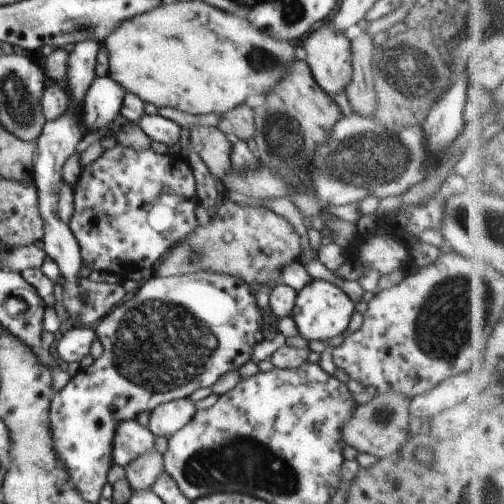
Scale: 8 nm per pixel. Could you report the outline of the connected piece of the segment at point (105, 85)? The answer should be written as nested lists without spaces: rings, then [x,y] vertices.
[[[110,75],[96,76],[92,84],[88,87],[85,99],[80,106],[80,118],[86,124],[87,132],[99,130],[104,125],[112,122],[118,114],[121,114],[125,94],[124,87]]]

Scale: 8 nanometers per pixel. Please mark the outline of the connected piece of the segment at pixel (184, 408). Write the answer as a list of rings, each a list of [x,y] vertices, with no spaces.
[[[186,397],[159,405],[151,412],[148,428],[154,433],[155,437],[170,438],[194,418],[197,411],[194,403]]]

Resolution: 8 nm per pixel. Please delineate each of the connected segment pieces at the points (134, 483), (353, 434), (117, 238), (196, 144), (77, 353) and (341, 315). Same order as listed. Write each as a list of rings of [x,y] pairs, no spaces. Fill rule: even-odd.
[[[152,451],[133,460],[124,468],[126,471],[125,479],[132,492],[148,491],[163,471],[163,456],[158,451]]]
[[[378,393],[364,406],[353,410],[352,418],[343,426],[343,439],[358,452],[366,452],[379,459],[399,451],[410,439],[408,418],[409,401],[398,393]]]
[[[124,145],[105,149],[97,160],[81,167],[78,180],[72,187],[74,211],[68,226],[79,244],[83,265],[94,272],[114,273],[124,279],[132,271],[156,266],[165,252],[199,226],[196,207],[201,200],[195,186],[191,165],[175,151],[160,154],[152,148],[137,150]]]
[[[192,126],[190,144],[219,182],[231,172],[233,144],[218,127]]]
[[[76,327],[63,335],[58,335],[53,345],[55,358],[66,363],[79,362],[88,355],[92,343],[97,339],[96,331],[92,328]]]
[[[313,279],[297,292],[292,318],[299,334],[306,340],[325,340],[342,334],[354,314],[355,303],[336,284],[323,279]]]

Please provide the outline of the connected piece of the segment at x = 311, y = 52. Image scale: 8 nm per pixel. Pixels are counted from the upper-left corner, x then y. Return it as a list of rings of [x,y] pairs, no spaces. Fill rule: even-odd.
[[[332,24],[313,31],[301,44],[314,80],[330,96],[348,86],[353,75],[351,40]]]

